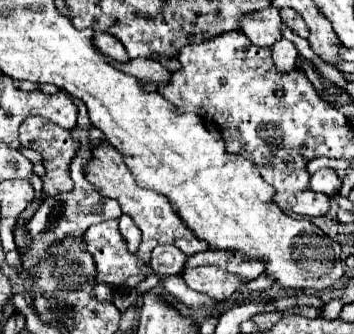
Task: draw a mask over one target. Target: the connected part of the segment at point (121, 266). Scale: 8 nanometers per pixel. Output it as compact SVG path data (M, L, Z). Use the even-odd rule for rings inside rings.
M118 219L102 221L90 227L84 233L84 241L86 241L86 251L90 251L98 267L98 275L96 275L98 283L122 287L130 275L152 273L138 261L134 253L128 251L126 241L118 231Z

